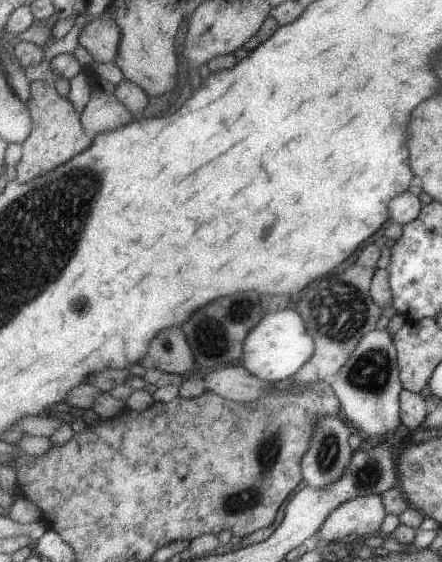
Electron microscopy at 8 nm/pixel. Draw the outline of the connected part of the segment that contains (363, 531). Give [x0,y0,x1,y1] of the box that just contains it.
[321,495,388,543]

